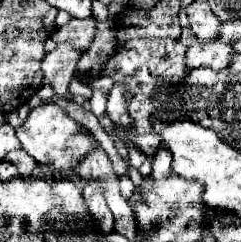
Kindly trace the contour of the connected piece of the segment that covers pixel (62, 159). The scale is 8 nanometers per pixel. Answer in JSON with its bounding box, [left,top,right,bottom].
[16,105,90,171]

